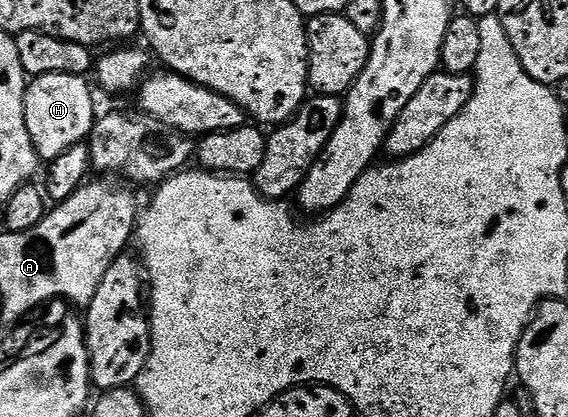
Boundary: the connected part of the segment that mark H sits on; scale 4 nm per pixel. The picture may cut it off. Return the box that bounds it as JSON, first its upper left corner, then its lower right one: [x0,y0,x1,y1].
[24,75,98,163]

